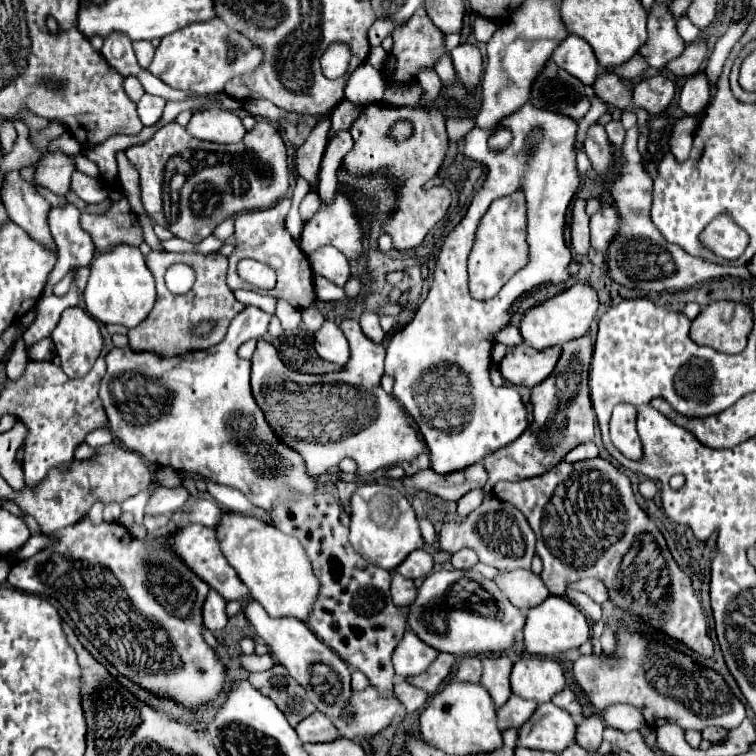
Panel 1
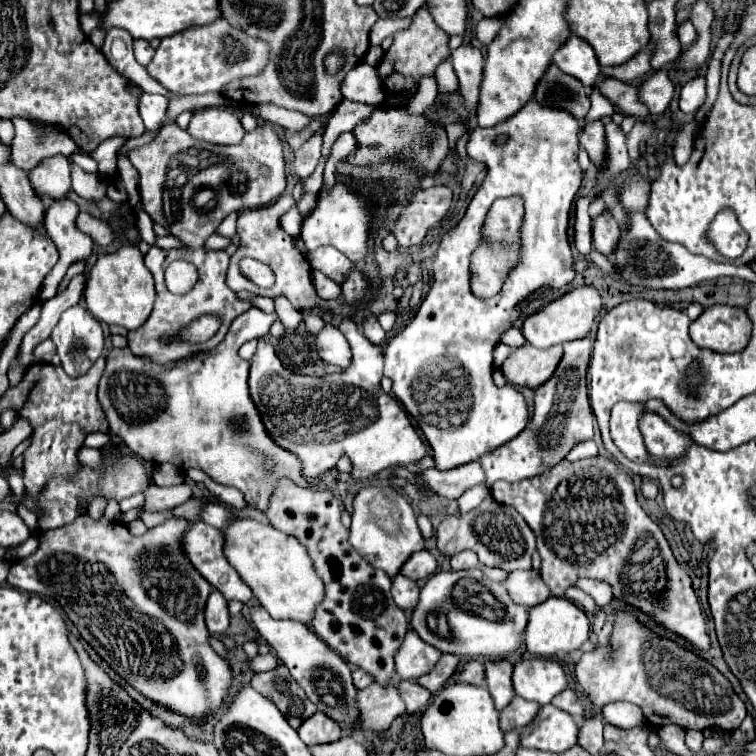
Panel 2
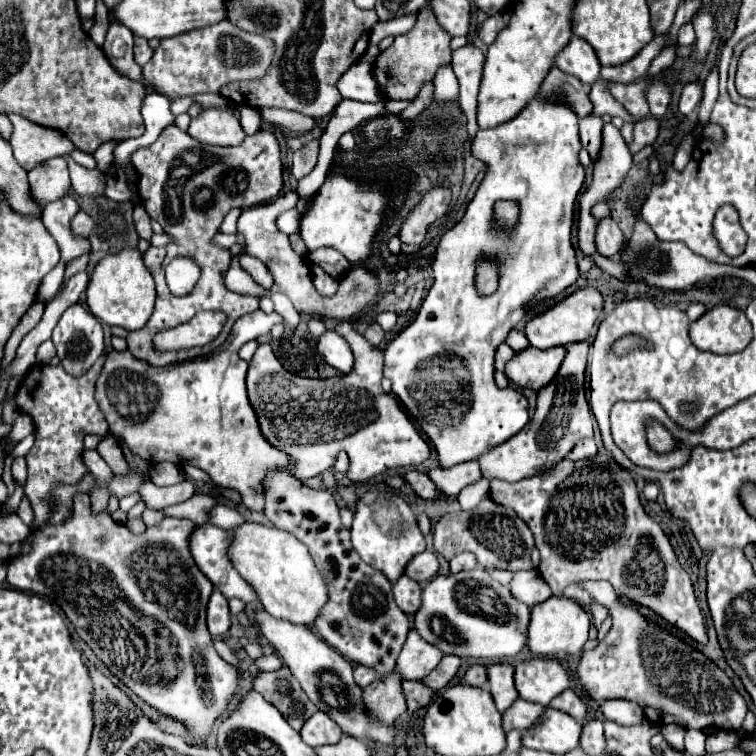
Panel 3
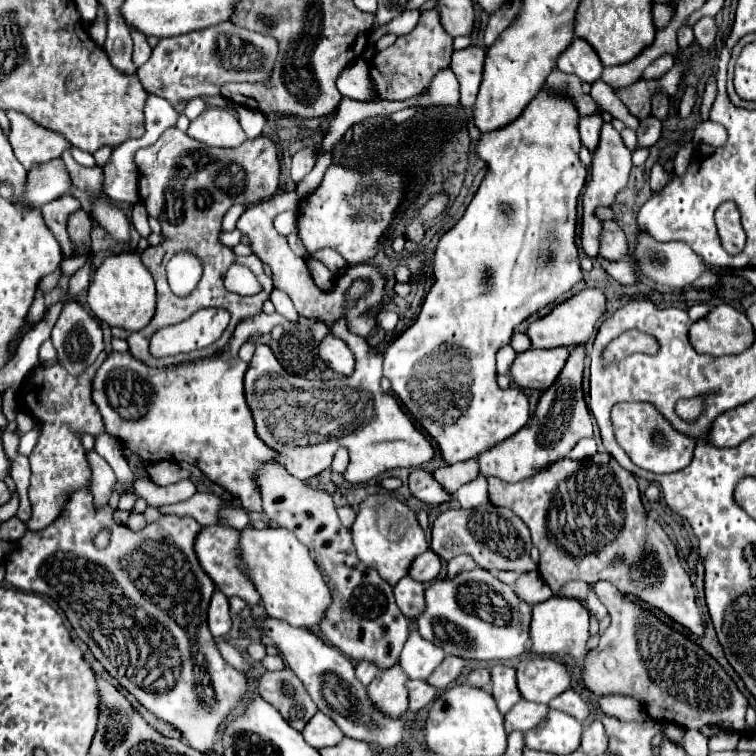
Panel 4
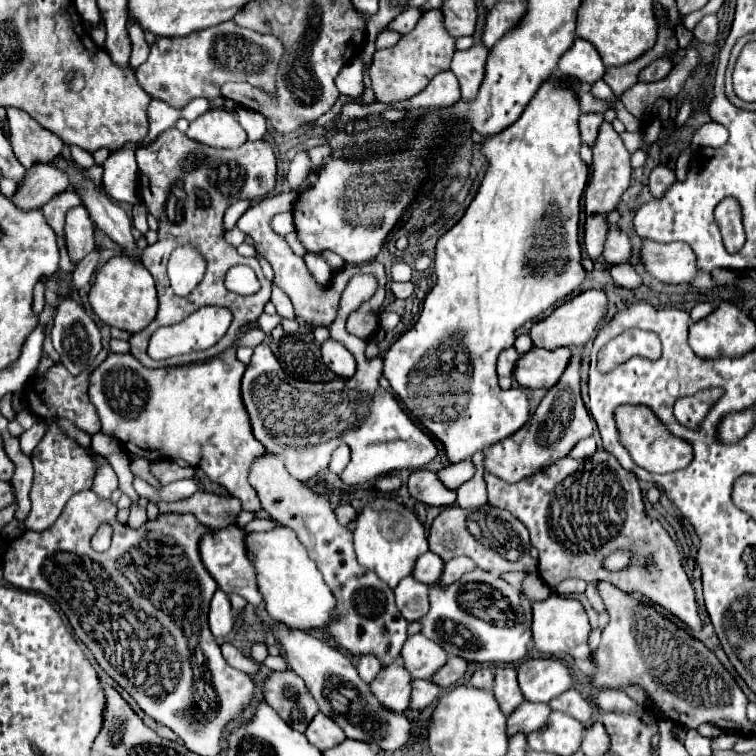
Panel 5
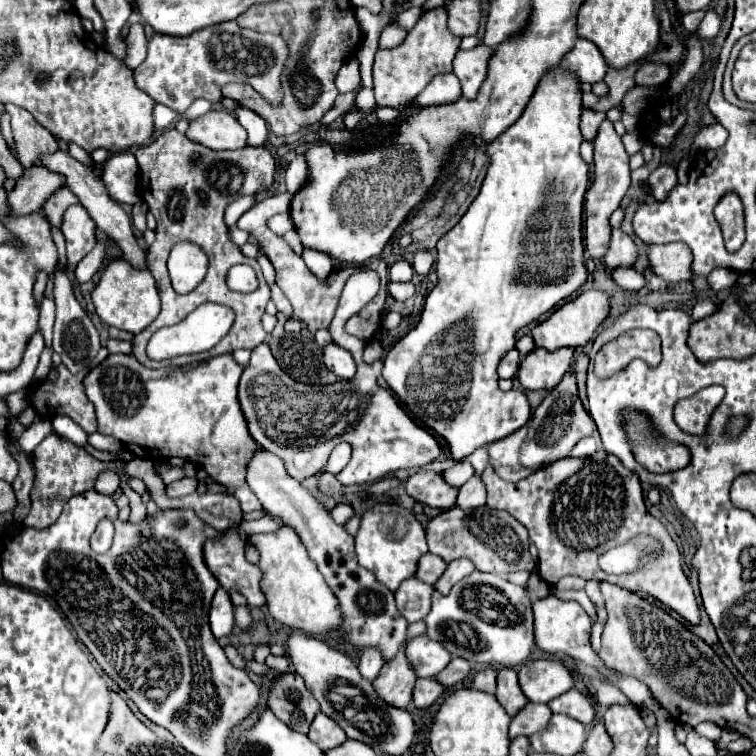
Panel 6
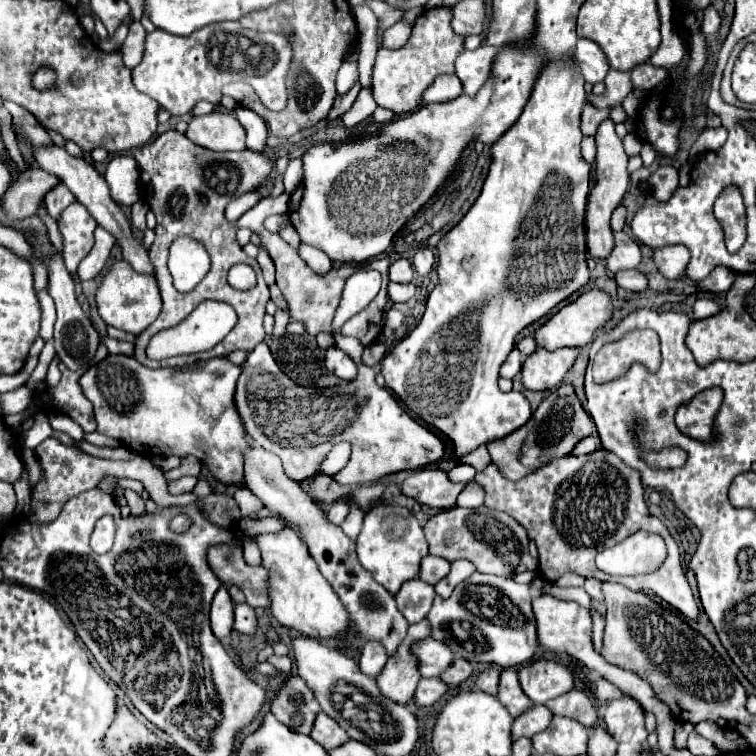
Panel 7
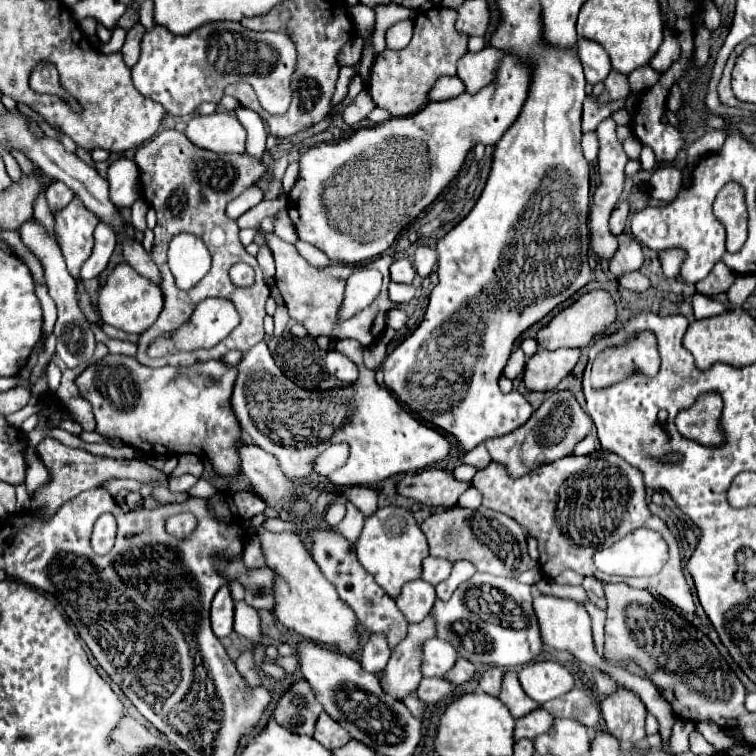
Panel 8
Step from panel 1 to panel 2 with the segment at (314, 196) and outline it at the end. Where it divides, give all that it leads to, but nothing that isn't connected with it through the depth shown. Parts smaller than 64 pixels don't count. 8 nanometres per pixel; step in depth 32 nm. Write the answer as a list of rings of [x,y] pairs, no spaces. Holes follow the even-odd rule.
[[[304,194],[300,202],[298,203],[298,210],[303,218],[310,215],[310,212],[316,207],[318,200],[317,194]]]

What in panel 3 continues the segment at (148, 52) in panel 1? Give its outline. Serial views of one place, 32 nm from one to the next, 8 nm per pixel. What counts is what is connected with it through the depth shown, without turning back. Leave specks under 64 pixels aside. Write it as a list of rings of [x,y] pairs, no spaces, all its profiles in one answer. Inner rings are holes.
[[[134,36],[134,60],[136,60],[136,64],[144,66],[152,58],[152,52],[154,50],[150,48],[148,40],[144,40],[142,36]]]

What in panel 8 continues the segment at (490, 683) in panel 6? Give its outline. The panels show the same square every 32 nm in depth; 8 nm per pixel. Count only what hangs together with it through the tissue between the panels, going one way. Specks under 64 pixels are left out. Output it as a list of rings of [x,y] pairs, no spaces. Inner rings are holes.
[[[490,668],[490,670],[486,670],[484,674],[482,674],[482,678],[480,678],[480,690],[484,690],[486,694],[490,694],[490,696],[498,696],[500,694],[500,686],[502,686],[502,676],[504,676],[504,668]]]

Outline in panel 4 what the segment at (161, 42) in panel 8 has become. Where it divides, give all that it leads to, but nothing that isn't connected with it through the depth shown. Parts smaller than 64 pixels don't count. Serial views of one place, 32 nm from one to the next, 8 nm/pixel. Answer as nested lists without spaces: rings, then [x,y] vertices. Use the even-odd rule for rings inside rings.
[[[232,22],[174,38],[160,38],[152,56],[136,72],[144,90],[164,96],[172,106],[196,96],[218,96],[226,82],[268,82],[278,56],[278,42],[272,36],[256,34]]]

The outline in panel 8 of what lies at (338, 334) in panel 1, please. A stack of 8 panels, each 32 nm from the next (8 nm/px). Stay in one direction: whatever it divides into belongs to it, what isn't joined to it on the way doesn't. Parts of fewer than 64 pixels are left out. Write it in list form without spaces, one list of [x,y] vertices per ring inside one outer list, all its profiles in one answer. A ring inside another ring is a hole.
[[[328,350],[326,356],[326,368],[332,376],[336,376],[338,380],[342,380],[344,384],[354,384],[358,378],[358,368],[352,360],[348,360],[344,354],[336,352],[336,350]]]

